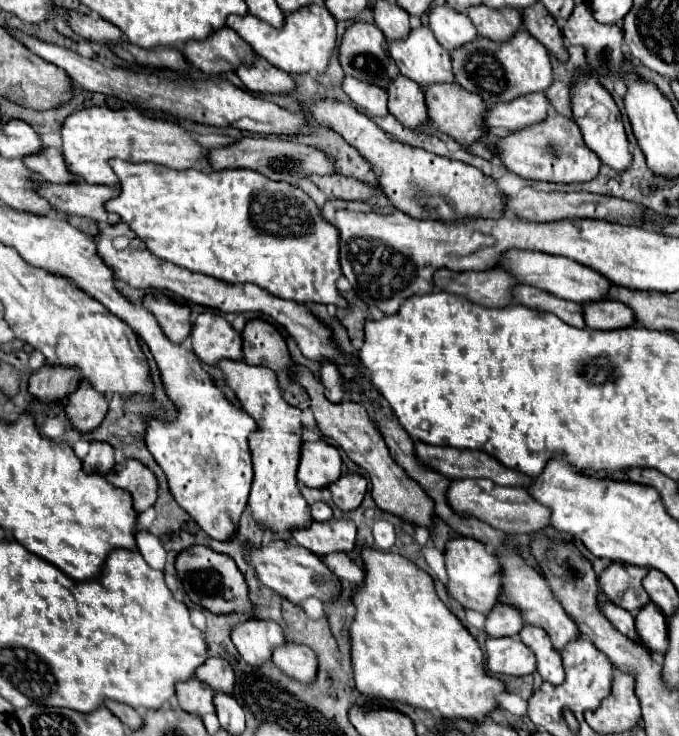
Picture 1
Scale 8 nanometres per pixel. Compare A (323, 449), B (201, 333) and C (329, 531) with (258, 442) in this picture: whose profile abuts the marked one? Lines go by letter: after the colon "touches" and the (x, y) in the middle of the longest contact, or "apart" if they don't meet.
A: touches (298, 463)
B: touches (228, 359)
C: touches (303, 527)

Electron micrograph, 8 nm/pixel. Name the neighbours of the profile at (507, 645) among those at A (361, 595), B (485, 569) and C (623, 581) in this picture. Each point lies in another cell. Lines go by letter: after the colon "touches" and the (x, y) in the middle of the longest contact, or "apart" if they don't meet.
A: touches (485, 667)
B: apart
C: apart

